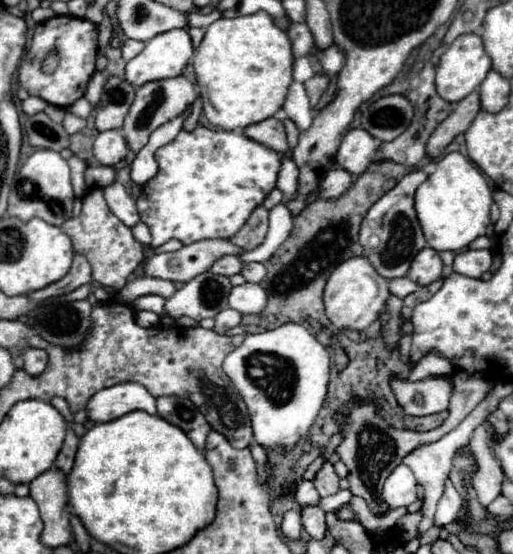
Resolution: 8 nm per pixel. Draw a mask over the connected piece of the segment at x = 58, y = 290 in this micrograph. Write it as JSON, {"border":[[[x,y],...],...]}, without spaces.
{"border":[[[75,254],[73,256],[73,266],[71,270],[65,274],[65,278],[41,288],[41,290],[35,290],[29,294],[31,300],[39,302],[39,300],[47,300],[47,298],[53,298],[53,296],[63,296],[63,294],[69,294],[73,292],[75,288],[83,286],[83,284],[89,284],[93,278],[91,278],[91,266],[87,262],[87,258],[83,254]]]}

